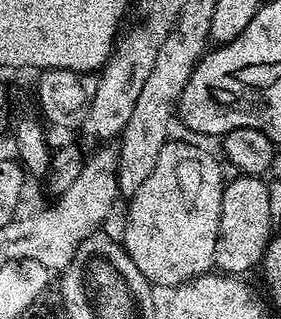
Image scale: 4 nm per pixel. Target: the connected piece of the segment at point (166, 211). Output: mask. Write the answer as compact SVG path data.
M168 142L161 150L161 154L157 154L157 166L153 166L153 174L149 174L149 178L145 178L145 182L141 182L141 186L135 191L134 196L130 197L129 204L131 209L127 212L127 225L123 228L123 240L121 239L121 247L127 252L128 258L133 262L133 266L137 266L137 270L141 270L141 274L145 274L145 278L151 281L152 285L159 284L166 290L174 290L180 284L196 280L198 276L208 275L212 271L215 262L215 247L217 246L217 234L219 233L219 223L221 222L221 198L223 197L223 189L225 187L225 177L220 161L210 156L203 148L198 148L195 144L175 144Z

